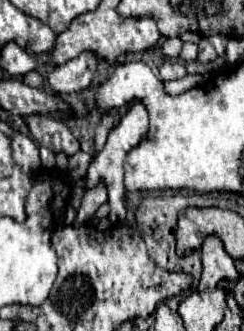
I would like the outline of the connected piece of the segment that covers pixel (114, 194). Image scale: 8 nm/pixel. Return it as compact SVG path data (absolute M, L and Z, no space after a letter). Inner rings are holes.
M135 101L129 107L129 111L125 113L125 117L119 121L119 125L111 129L105 147L93 157L93 161L89 165L89 171L85 175L85 189L91 189L91 187L101 185L101 183L107 187L107 193L109 193L109 221L113 225L125 223L125 219L127 219L125 185L123 185L123 161L125 161L125 155L127 155L127 151L131 151L131 147L135 147L147 135L147 129L149 129L147 107L141 101Z

